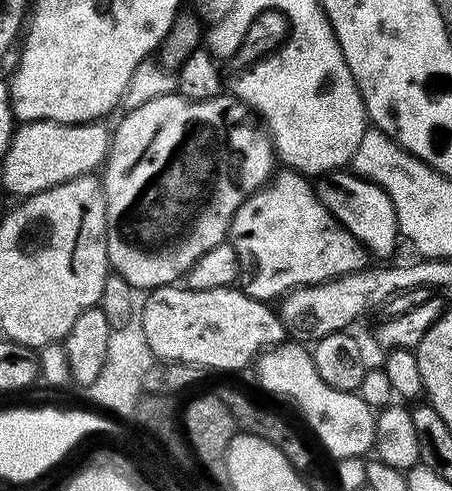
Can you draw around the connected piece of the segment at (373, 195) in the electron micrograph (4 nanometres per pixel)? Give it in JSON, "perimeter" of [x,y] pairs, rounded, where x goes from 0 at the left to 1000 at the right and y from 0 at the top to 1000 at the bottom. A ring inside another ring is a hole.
{"perimeter":[[[754,344],[706,358],[695,379],[704,409],[712,409],[717,424],[805,501],[816,521],[832,525],[834,519],[841,532],[865,530],[858,525],[874,515],[876,493],[887,493],[889,481],[872,418],[836,375],[781,356],[777,346]]]}

